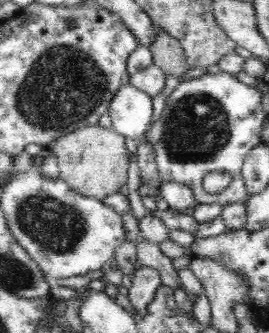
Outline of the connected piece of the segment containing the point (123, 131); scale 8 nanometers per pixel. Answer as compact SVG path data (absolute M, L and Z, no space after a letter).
M128 83L112 98L108 114L112 117L112 129L128 139L140 141L154 115L152 98Z

